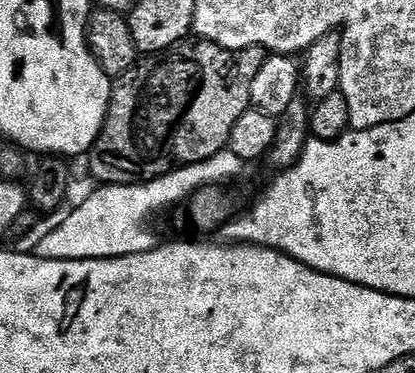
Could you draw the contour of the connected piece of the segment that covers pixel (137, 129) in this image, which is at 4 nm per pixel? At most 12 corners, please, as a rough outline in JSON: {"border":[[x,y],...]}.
{"border":[[169,47],[113,80],[126,183],[227,150],[261,47]]}

